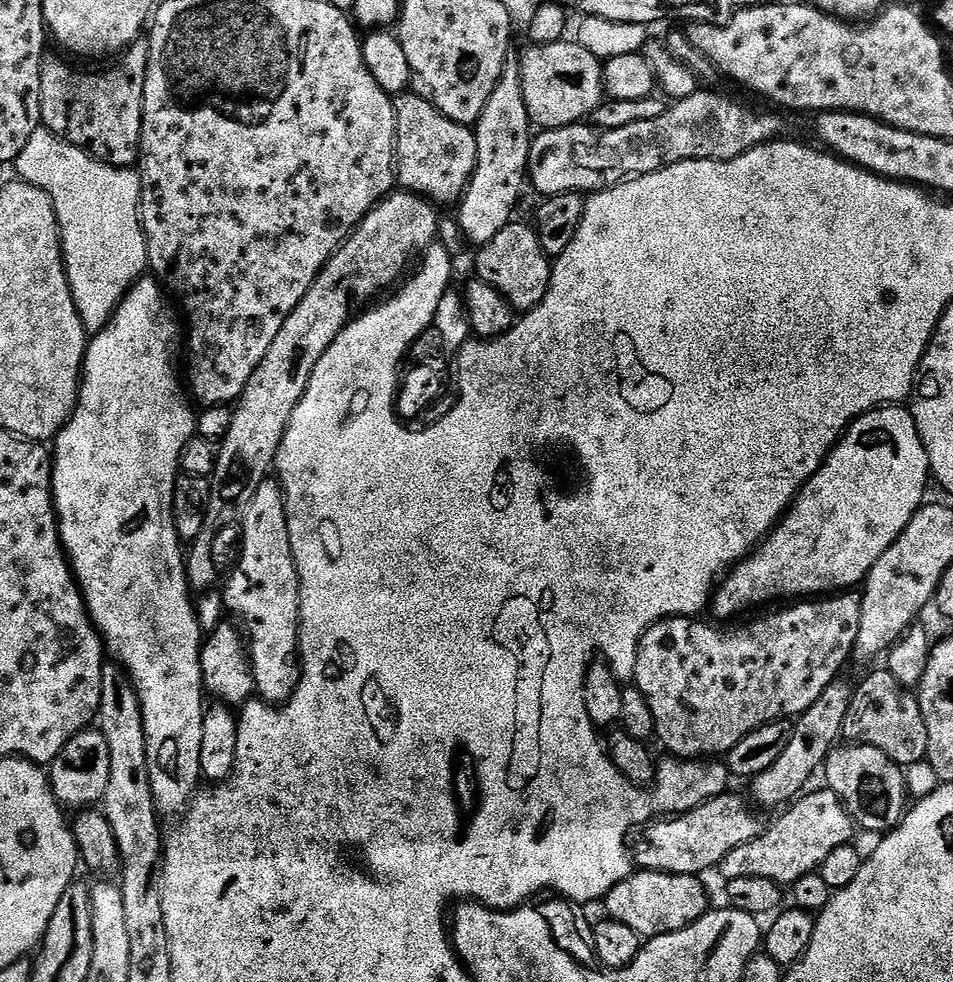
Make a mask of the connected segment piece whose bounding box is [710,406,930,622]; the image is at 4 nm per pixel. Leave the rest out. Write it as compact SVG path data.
M885 406L856 417L829 452L822 467L804 483L804 488L792 501L780 523L719 581L710 601L711 611L716 611L715 619L731 621L736 618L731 616L759 604L768 604L771 600L820 598L863 585L874 562L890 550L898 534L906 530L912 515L925 503L924 491L928 484L928 455L907 407Z

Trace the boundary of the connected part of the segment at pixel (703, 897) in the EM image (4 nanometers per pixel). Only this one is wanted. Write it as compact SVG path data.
M633 870L622 882L614 886L604 895L602 907L605 908L607 919L617 920L630 926L645 941L653 940L662 934L674 934L702 918L710 910L708 904L708 888L703 884L700 876L687 876L686 874L670 874L669 872L645 872Z

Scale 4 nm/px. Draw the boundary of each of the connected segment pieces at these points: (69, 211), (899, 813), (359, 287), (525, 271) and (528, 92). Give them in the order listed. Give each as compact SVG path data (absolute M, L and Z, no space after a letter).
M41 126L34 134L30 134L30 142L26 142L26 150L18 154L14 161L15 175L28 184L36 184L46 192L52 199L52 205L56 211L56 221L60 227L60 249L64 255L64 269L70 282L70 294L74 294L74 306L78 306L78 314L82 318L82 326L90 334L102 331L110 322L110 318L116 312L116 308L124 300L124 295L136 285L136 281L145 275L148 268L148 243L144 237L144 225L140 222L140 174L135 167L115 168L112 164L107 164L101 160L95 160L89 152L84 152L78 146L67 144L47 128Z
M844 742L824 759L822 777L827 791L833 792L852 816L857 829L887 834L903 822L910 804L904 781L904 768L895 764L882 750L869 744Z
M394 190L389 196L379 200L368 211L366 218L362 218L360 225L344 239L340 249L326 262L318 278L314 278L310 290L306 290L306 298L302 298L302 302L294 306L290 318L282 322L282 330L278 330L270 350L266 350L266 358L262 358L262 362L258 362L258 370L250 374L250 382L246 382L246 390L235 405L230 430L218 444L216 469L210 477L212 493L210 506L206 510L206 522L202 522L202 531L198 533L198 538L194 538L187 545L184 557L188 584L192 587L193 593L204 594L208 589L217 587L216 535L223 528L230 527L235 520L237 523L243 517L246 506L250 498L254 498L258 486L262 486L262 482L269 479L284 431L290 422L290 414L294 412L294 406L306 392L306 386L310 386L310 374L314 374L314 366L318 366L318 358L326 354L326 350L335 342L341 330L353 319L352 300L360 304L363 300L370 299L375 292L390 287L407 270L412 256L419 257L428 251L428 247L437 239L436 231L440 228L440 216L436 212L439 212L437 205L424 199L423 196L417 196L415 192Z
M513 222L506 225L490 242L479 245L476 256L475 275L506 298L509 306L517 313L529 312L546 298L546 290L550 286L553 261L542 250L542 242L538 242L538 234L531 223Z
M571 39L532 44L519 61L526 110L537 129L565 128L587 121L606 99L603 63Z

